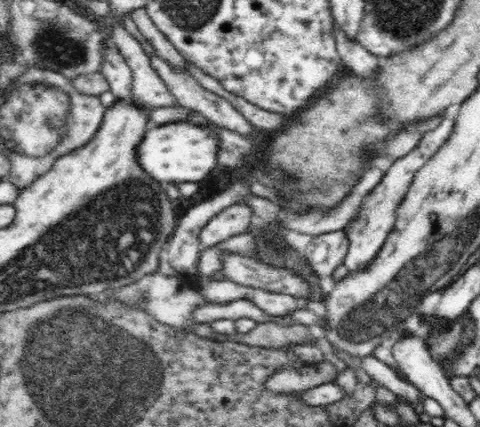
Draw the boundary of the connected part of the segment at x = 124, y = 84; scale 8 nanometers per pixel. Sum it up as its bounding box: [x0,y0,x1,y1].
[101,50,133,100]

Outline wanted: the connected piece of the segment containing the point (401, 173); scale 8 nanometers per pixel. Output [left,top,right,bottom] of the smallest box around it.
[343,119,456,272]

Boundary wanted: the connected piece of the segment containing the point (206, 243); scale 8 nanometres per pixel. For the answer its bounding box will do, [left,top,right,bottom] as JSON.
[200,203,252,248]

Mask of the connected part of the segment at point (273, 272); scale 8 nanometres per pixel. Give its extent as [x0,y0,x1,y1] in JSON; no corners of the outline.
[222,252,312,299]

